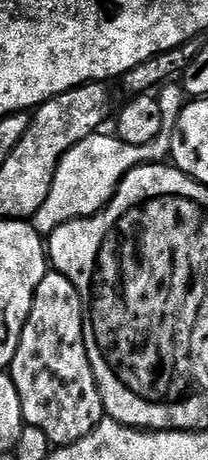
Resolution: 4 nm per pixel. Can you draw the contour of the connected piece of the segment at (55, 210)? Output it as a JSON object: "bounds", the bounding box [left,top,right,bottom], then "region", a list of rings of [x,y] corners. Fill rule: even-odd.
{"bounds":[32,80,188,236],"region":[[[171,80],[157,91],[160,112],[164,112],[164,124],[160,128],[160,136],[149,144],[124,144],[113,133],[99,132],[88,136],[88,140],[80,140],[65,154],[56,168],[56,176],[52,180],[52,188],[34,214],[32,225],[39,234],[49,236],[53,230],[60,228],[65,222],[77,218],[90,218],[98,214],[110,202],[111,196],[118,191],[122,178],[137,166],[162,164],[170,158],[172,136],[176,132],[176,120],[188,101],[185,90],[177,81]]]}

